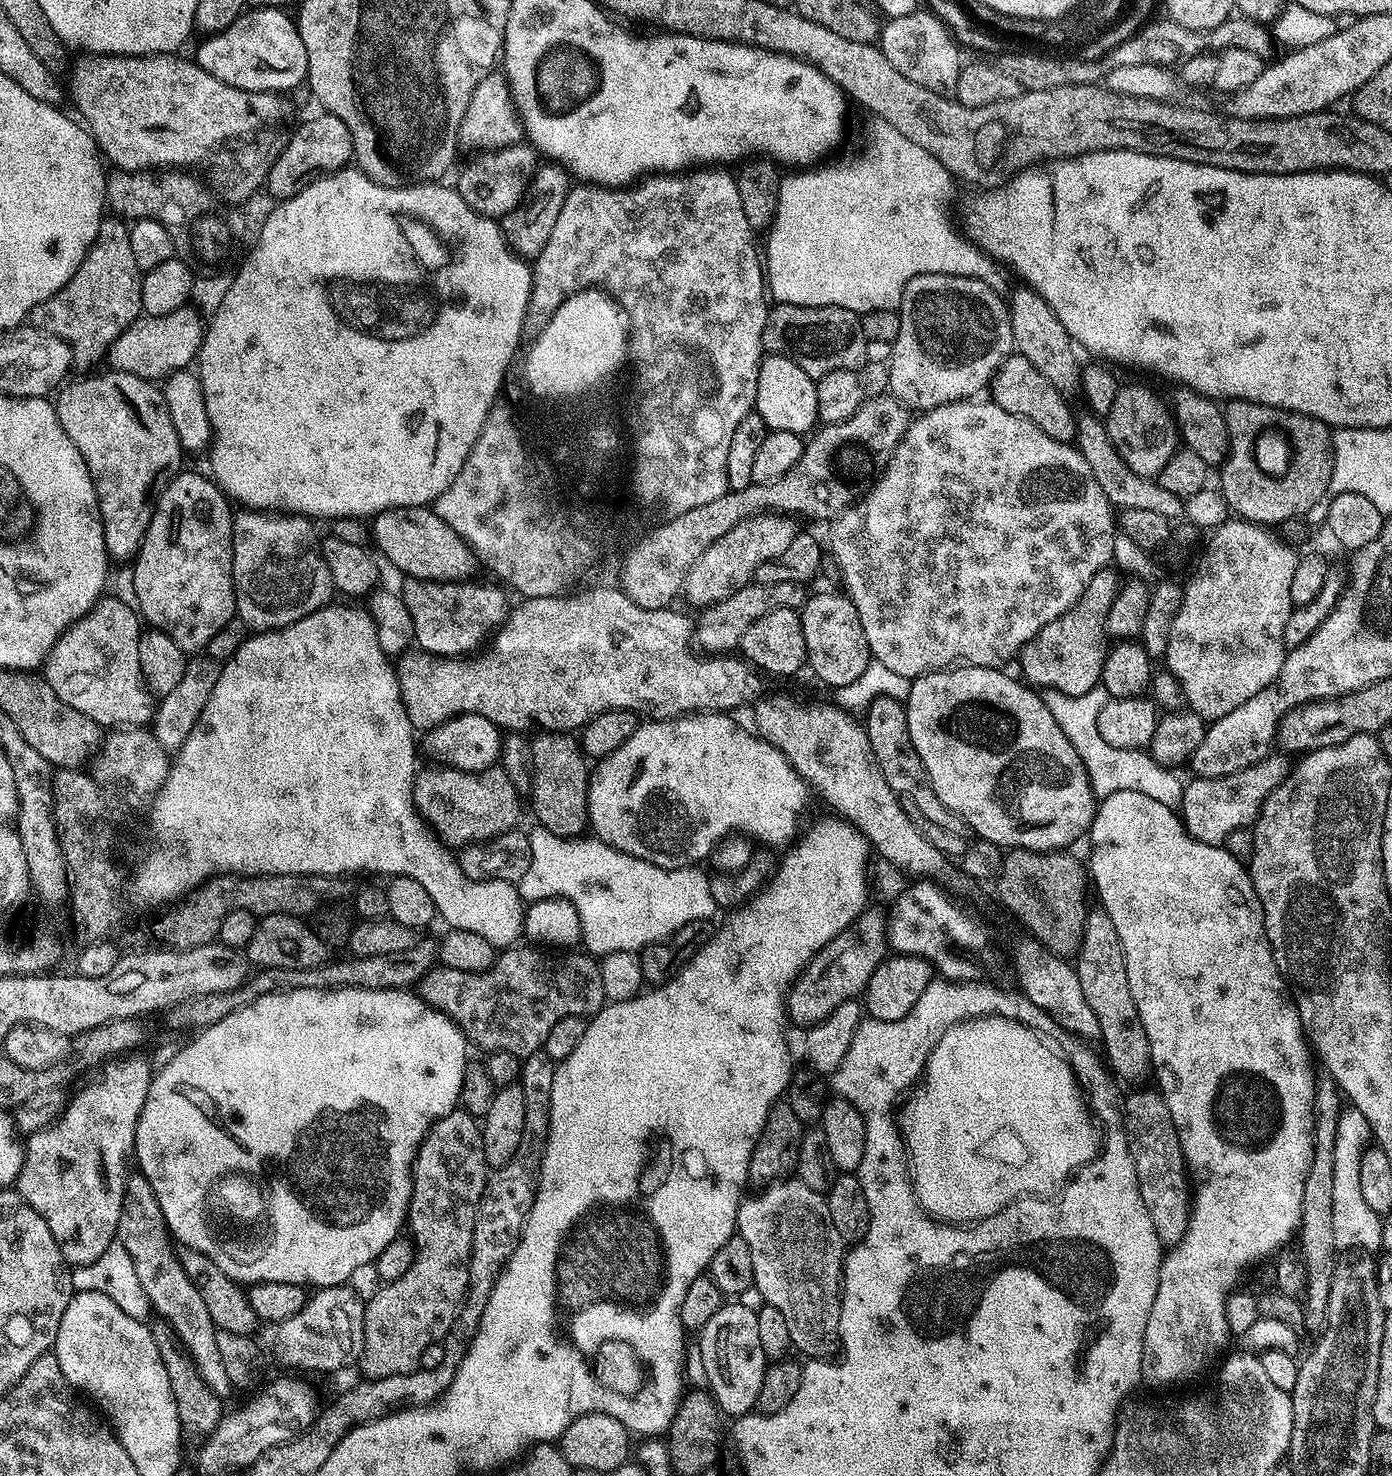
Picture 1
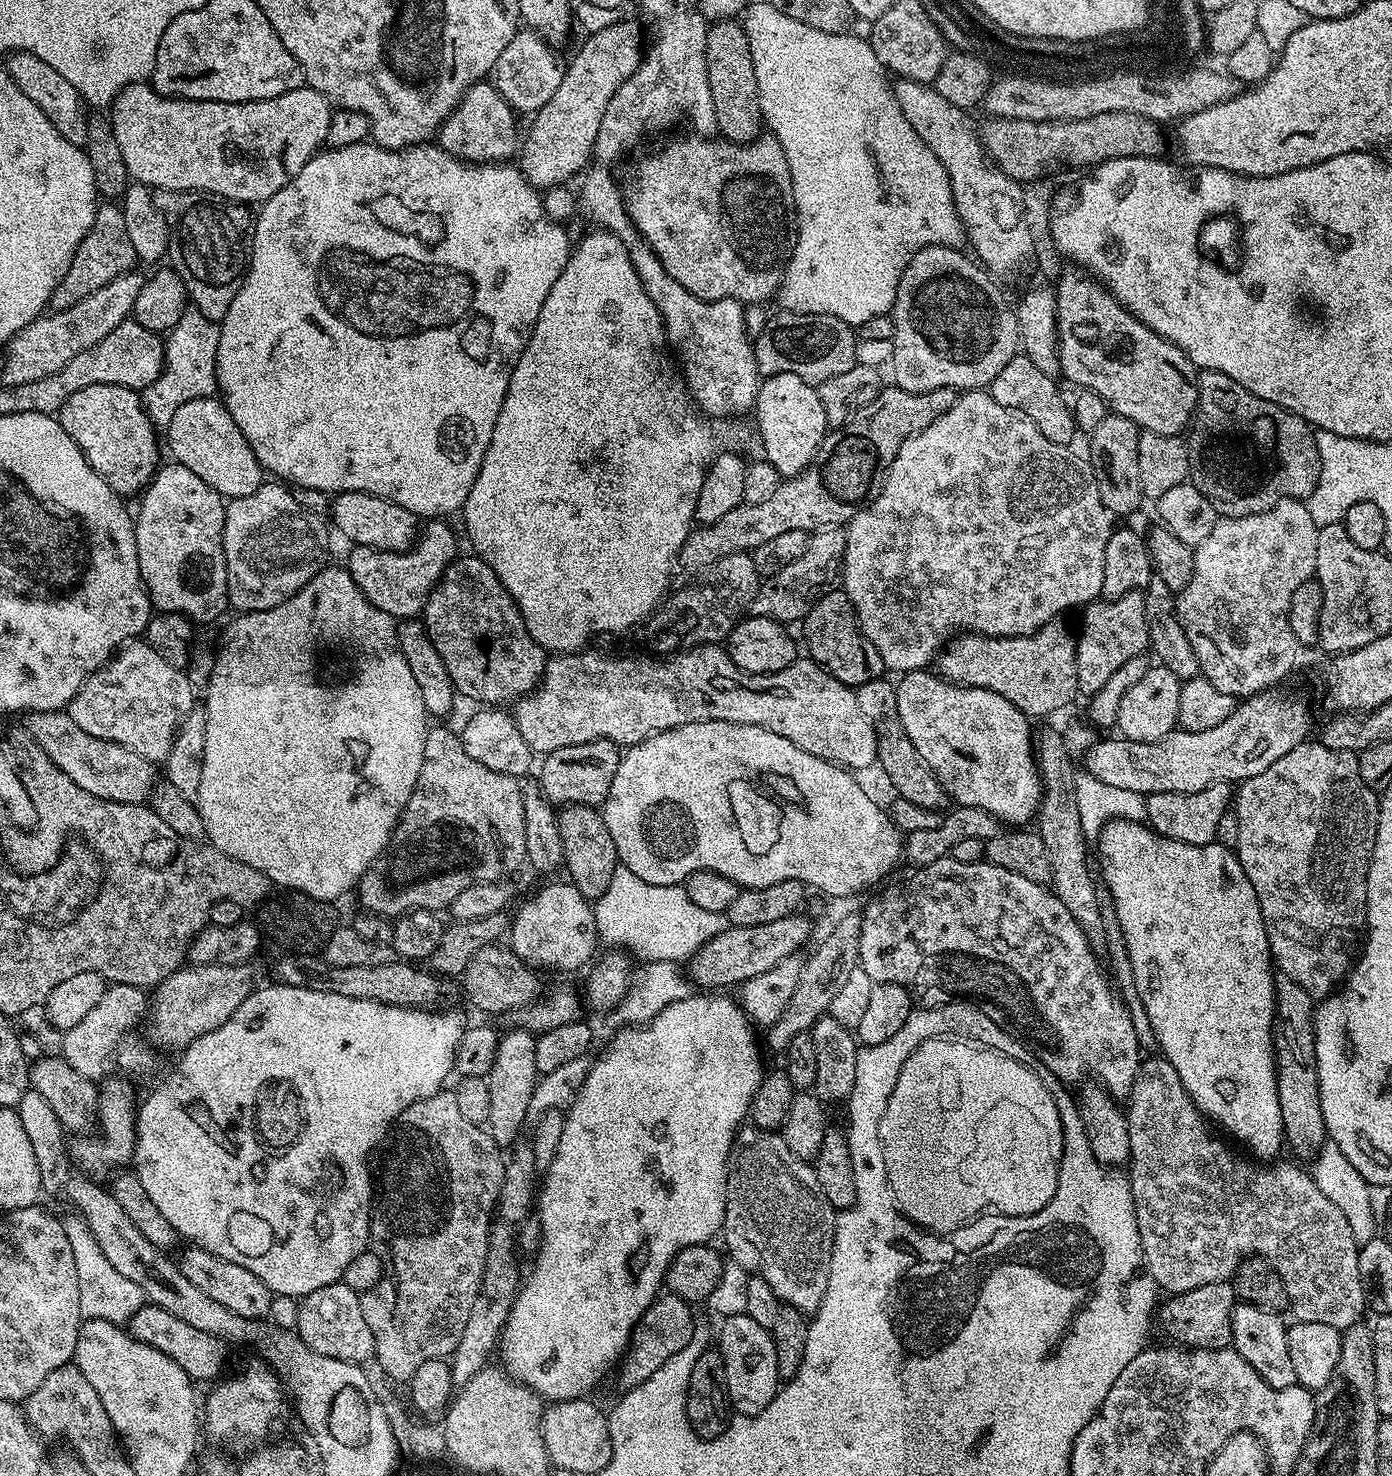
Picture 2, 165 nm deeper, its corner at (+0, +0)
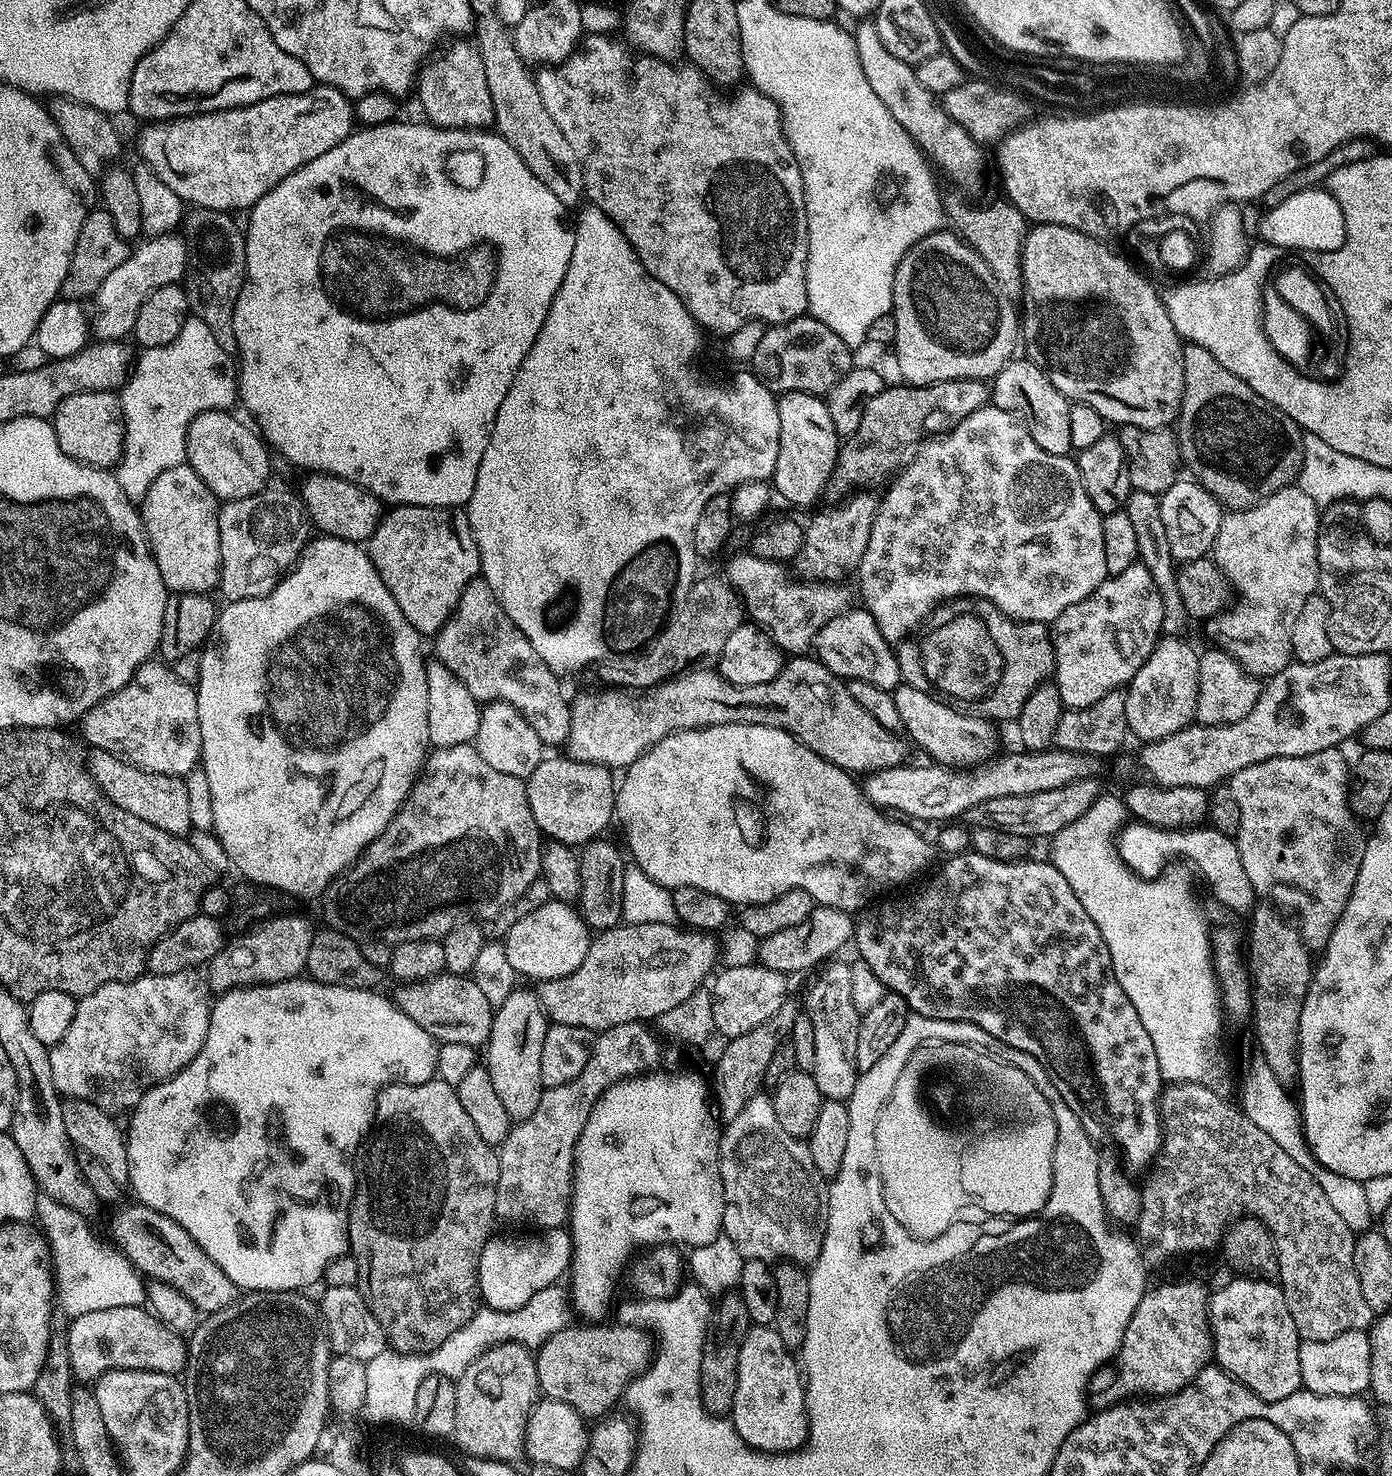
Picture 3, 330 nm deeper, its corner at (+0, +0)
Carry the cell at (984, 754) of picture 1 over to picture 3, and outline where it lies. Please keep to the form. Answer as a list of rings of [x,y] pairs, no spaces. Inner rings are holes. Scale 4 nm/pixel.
[[[902,682],[892,692],[892,697],[894,706],[898,706],[900,728],[908,731],[907,739],[913,745],[916,743],[928,755],[925,757],[931,758],[935,763],[971,766],[989,759],[997,751],[996,736],[992,733],[993,725],[989,721],[957,710],[951,703],[934,698],[931,691]]]

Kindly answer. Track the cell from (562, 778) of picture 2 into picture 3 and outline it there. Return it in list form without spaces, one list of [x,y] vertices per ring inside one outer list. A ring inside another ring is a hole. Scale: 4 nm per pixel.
[[[552,754],[541,760],[526,777],[530,814],[534,814],[534,822],[549,841],[583,846],[597,839],[608,823],[613,823],[617,785],[613,773],[603,764],[587,764],[564,754],[556,755],[560,754]]]

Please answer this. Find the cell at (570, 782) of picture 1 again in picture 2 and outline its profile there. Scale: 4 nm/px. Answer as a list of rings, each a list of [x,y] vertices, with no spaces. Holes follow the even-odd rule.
[[[569,804],[559,809],[556,822],[558,834],[562,838],[567,879],[576,885],[576,889],[589,902],[595,902],[602,894],[606,894],[606,886],[610,886],[610,878],[618,867],[614,838],[610,838],[610,830],[606,830],[603,815],[591,804]]]

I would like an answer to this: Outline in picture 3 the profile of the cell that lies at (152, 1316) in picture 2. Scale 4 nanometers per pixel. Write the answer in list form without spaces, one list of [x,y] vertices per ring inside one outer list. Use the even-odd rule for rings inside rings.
[[[118,1306],[114,1310],[90,1310],[90,1314],[73,1316],[68,1326],[68,1341],[72,1374],[80,1382],[95,1382],[102,1374],[118,1370],[179,1377],[188,1365],[185,1337],[166,1327],[144,1306]]]

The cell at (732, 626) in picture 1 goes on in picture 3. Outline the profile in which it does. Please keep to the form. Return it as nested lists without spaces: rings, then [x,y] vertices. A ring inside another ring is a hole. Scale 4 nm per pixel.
[[[860,490],[841,499],[833,508],[824,508],[812,521],[807,521],[804,548],[798,557],[798,564],[804,567],[805,577],[840,582],[845,579],[843,576],[847,572],[855,573],[859,569],[862,554],[866,554],[866,542],[870,542],[870,530],[874,526],[876,512],[880,509],[878,496],[866,491],[870,490]]]

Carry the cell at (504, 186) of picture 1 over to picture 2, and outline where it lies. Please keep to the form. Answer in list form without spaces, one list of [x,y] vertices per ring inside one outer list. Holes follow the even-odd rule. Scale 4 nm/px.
[[[495,83],[471,84],[460,104],[440,125],[438,144],[450,155],[470,164],[508,162],[518,152],[516,120],[518,120],[517,113],[513,112],[511,106],[504,101]]]

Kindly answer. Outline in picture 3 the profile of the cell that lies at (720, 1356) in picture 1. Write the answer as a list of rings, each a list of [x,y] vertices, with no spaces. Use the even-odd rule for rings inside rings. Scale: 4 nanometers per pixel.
[[[772,1326],[749,1328],[742,1342],[742,1354],[738,1354],[738,1390],[734,1390],[734,1406],[730,1419],[739,1436],[757,1452],[792,1454],[808,1442],[808,1407],[804,1397],[806,1380],[797,1357],[795,1360],[792,1356],[795,1356],[793,1349],[788,1348],[786,1342],[782,1342]]]

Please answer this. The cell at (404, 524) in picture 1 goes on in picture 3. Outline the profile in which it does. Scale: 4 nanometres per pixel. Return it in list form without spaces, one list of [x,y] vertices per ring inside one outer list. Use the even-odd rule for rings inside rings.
[[[313,472],[305,477],[304,485],[298,488],[298,495],[307,519],[317,533],[355,544],[367,542],[372,537],[382,515],[382,501],[379,498],[362,486],[346,482],[346,478],[338,478],[329,472]]]

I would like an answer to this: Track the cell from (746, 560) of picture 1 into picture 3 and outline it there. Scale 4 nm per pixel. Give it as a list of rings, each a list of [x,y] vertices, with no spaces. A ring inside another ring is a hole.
[[[708,576],[697,579],[692,585],[692,589],[683,593],[683,596],[675,603],[675,606],[669,611],[665,624],[659,629],[660,636],[652,636],[648,641],[646,656],[637,658],[610,658],[607,660],[601,652],[596,652],[594,658],[590,658],[589,667],[595,670],[597,676],[605,680],[605,685],[615,686],[620,690],[647,690],[663,684],[666,680],[671,680],[673,676],[679,676],[681,672],[689,671],[693,666],[701,662],[708,662],[708,659],[719,657],[722,646],[726,646],[726,638],[738,630],[740,624],[745,623],[746,613],[740,603],[740,598],[736,592],[723,580],[715,580]]]

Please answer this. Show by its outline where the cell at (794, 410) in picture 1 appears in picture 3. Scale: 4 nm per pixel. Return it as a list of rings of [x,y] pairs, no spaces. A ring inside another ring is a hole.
[[[785,392],[778,400],[780,449],[772,475],[774,492],[788,504],[804,508],[812,504],[828,488],[828,480],[836,469],[842,438],[834,430],[827,403],[821,397],[805,392]]]

